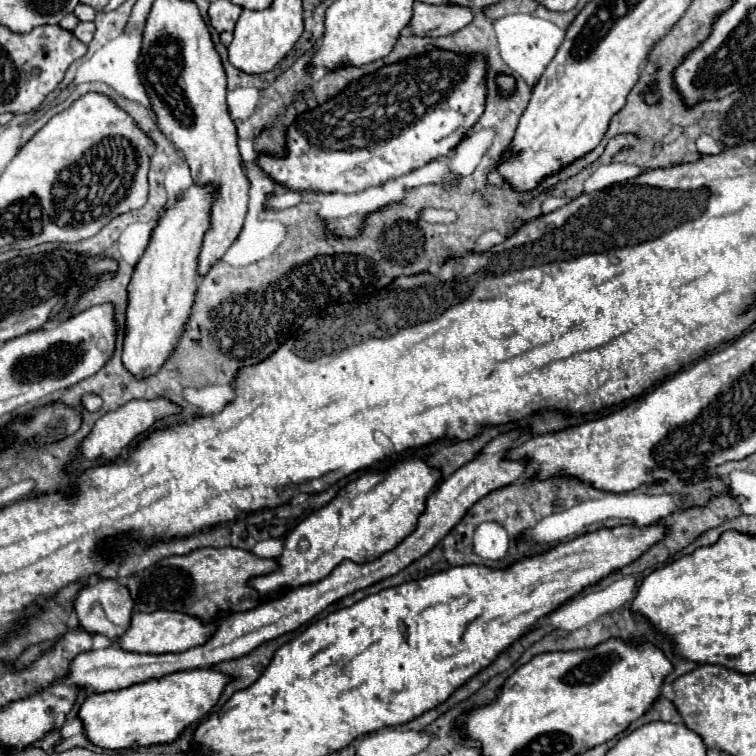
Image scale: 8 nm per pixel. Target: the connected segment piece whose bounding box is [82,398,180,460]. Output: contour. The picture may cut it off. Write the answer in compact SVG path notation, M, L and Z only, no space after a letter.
M156 398L156 400L132 400L128 402L126 406L114 410L114 412L108 412L104 414L96 426L92 428L90 436L84 438L82 442L82 458L88 458L88 460L96 460L96 458L104 458L104 460L116 460L120 458L120 454L132 444L132 440L146 432L156 420L168 416L168 414L178 414L180 408L172 402L168 402L166 398Z

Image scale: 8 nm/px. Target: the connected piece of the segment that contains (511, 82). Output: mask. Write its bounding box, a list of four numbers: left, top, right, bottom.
[496,72,516,98]

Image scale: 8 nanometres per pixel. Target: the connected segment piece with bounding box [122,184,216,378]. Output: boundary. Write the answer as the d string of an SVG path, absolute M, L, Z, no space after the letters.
M194 184L188 190L182 192L182 196L176 200L174 206L170 206L164 216L158 220L158 226L152 232L152 238L138 260L130 286L128 286L128 314L126 314L126 338L124 338L124 354L122 362L128 372L132 372L136 378L152 376L164 360L170 356L170 352L176 348L180 332L190 316L190 308L194 304L196 294L196 260L202 246L202 238L206 230L210 228L210 210L214 202L216 186L210 184Z

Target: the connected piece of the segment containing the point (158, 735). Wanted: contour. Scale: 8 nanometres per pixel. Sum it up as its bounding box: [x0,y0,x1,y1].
[78,668,228,750]

